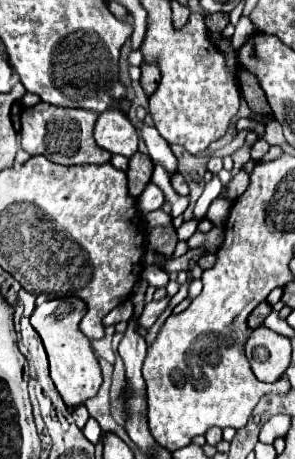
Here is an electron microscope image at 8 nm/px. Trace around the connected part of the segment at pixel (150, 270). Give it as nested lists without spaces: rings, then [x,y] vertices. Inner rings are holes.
[[[145,266],[141,272],[141,278],[145,278],[147,284],[151,284],[155,288],[163,288],[169,282],[169,274],[159,266]]]

